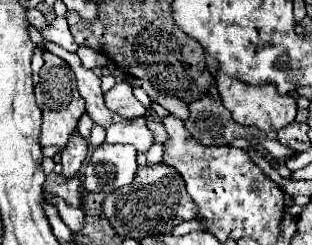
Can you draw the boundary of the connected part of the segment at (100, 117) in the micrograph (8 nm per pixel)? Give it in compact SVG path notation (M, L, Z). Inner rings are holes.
M30 27L28 35L30 35L32 43L46 45L46 51L58 55L60 59L64 59L72 67L72 71L76 73L76 79L78 79L78 91L80 91L80 95L86 101L86 113L92 117L94 123L98 123L102 127L108 127L112 123L128 123L120 115L116 115L110 109L106 109L106 105L104 105L104 93L102 93L102 87L100 87L100 83L102 83L100 77L94 71L84 69L76 53L68 53L66 49L58 47L56 43L46 43L44 37L40 35L40 29L36 29L36 27Z

